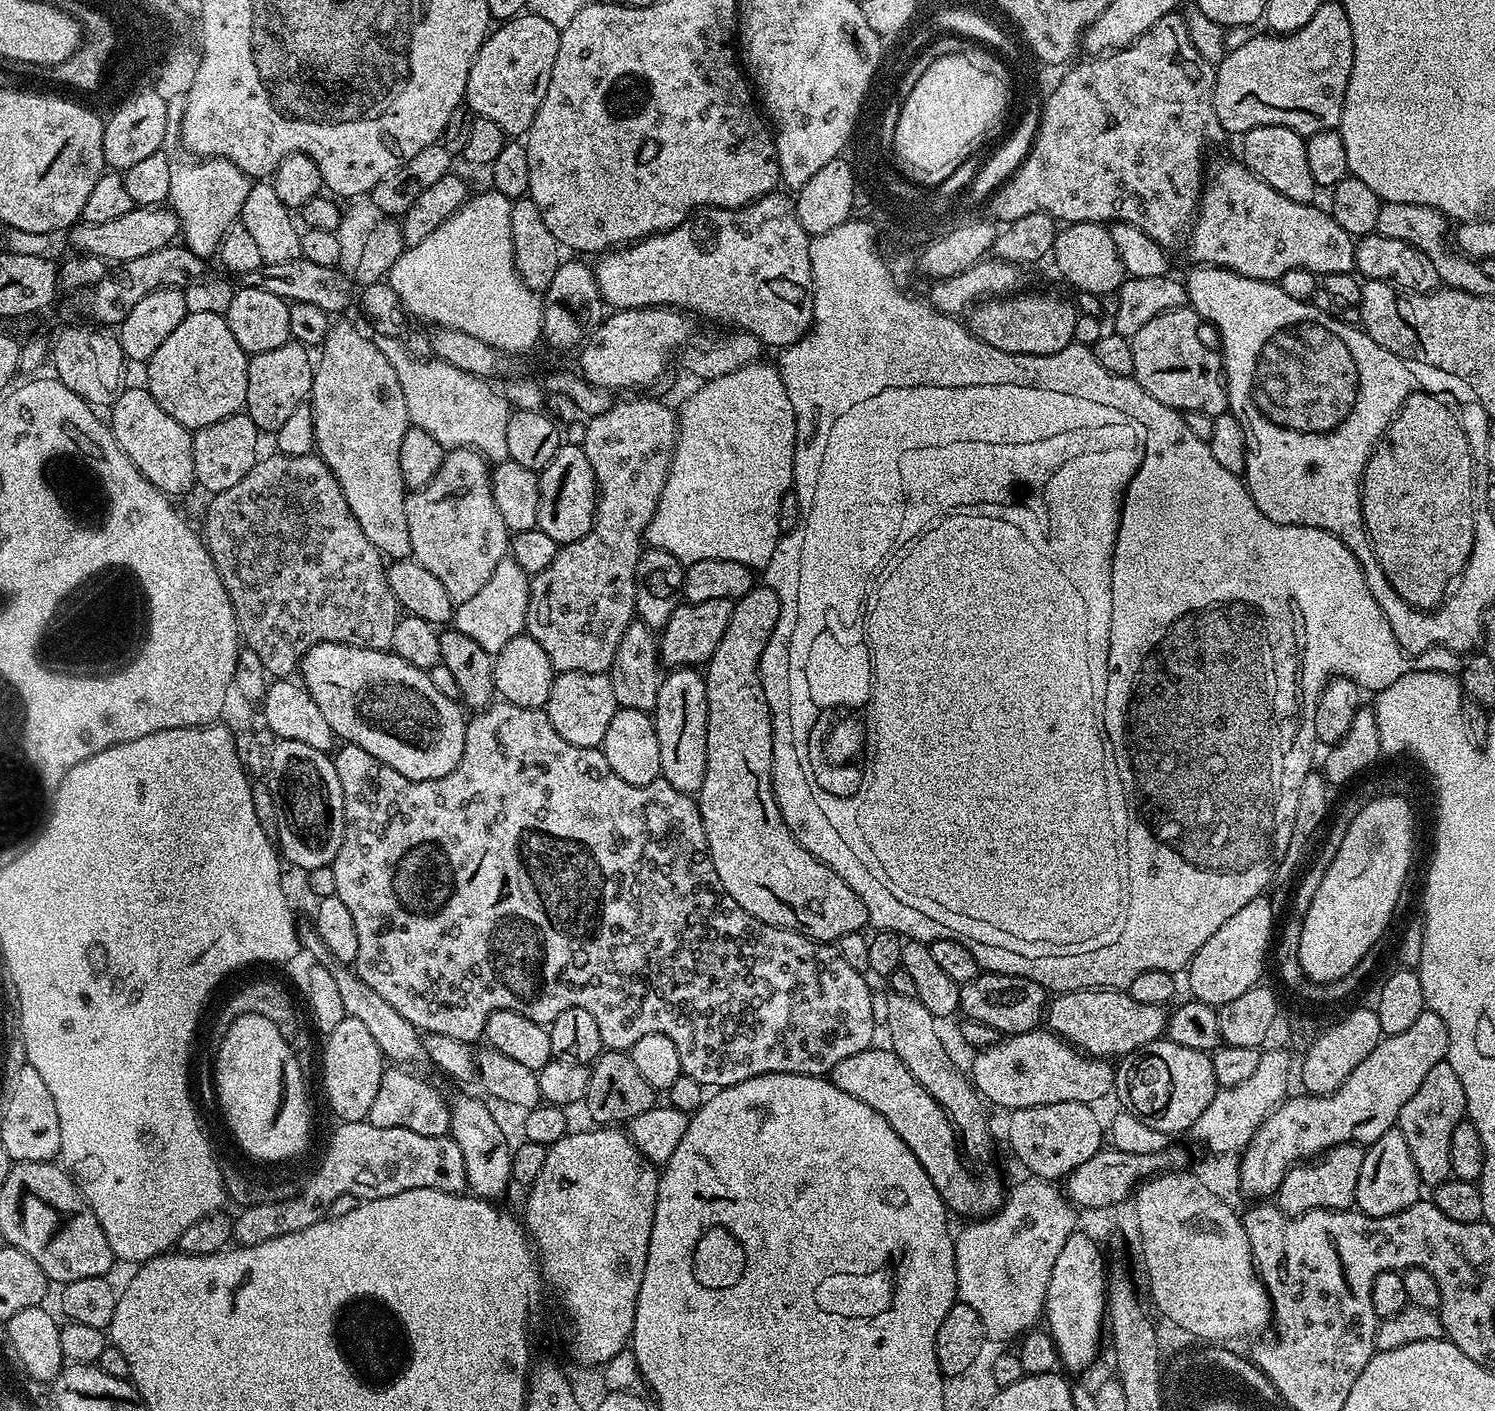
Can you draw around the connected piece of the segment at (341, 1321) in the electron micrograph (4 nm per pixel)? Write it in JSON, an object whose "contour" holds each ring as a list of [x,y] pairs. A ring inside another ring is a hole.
{"contour":[[[360,1292],[360,1296],[348,1296],[332,1323],[332,1345],[340,1352],[340,1360],[350,1366],[352,1373],[360,1379],[360,1384],[373,1388],[376,1392],[392,1388],[396,1380],[408,1372],[412,1365],[412,1339],[408,1337],[408,1327],[400,1312],[384,1300],[384,1296],[372,1296],[372,1292]]]}

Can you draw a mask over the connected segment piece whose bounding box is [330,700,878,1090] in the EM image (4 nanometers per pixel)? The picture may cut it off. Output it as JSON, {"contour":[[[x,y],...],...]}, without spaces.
{"contour":[[[498,700],[473,716],[476,717],[473,719],[471,717],[465,725],[466,742],[463,744],[463,754],[459,759],[459,766],[450,775],[443,776],[441,779],[407,780],[402,774],[398,774],[398,770],[378,762],[378,758],[374,758],[374,754],[366,754],[366,750],[362,750],[362,746],[357,744],[341,743],[334,752],[338,782],[342,782],[344,837],[342,846],[335,858],[332,859],[330,866],[334,870],[335,896],[342,898],[346,910],[350,910],[350,914],[354,918],[354,931],[358,934],[358,954],[354,971],[358,978],[362,978],[362,982],[366,982],[366,986],[370,986],[370,990],[376,991],[381,998],[386,998],[386,1002],[390,1002],[390,1006],[394,1006],[394,1010],[398,1010],[398,1014],[402,1014],[402,1018],[406,1018],[406,1022],[413,1024],[421,1033],[446,1034],[450,1038],[458,1038],[463,1044],[471,1045],[472,1040],[481,1039],[484,1036],[484,1027],[490,1014],[503,1008],[514,1010],[518,1014],[530,1018],[530,1022],[538,1022],[545,1026],[552,1025],[554,1018],[558,1018],[558,1014],[562,1014],[562,1010],[571,1008],[590,1010],[590,1014],[594,1014],[594,1022],[598,1022],[598,1034],[602,1034],[605,1049],[613,1052],[631,1050],[634,1042],[638,1042],[638,1038],[642,1038],[646,1034],[666,1034],[666,1038],[670,1038],[670,1042],[674,1042],[674,1046],[678,1046],[681,1073],[694,1078],[694,1082],[704,1085],[708,1090],[729,1088],[738,1082],[746,1082],[746,1078],[775,1072],[827,1077],[834,1070],[834,1066],[838,1066],[838,1062],[843,1062],[845,1058],[851,1058],[854,1054],[862,1054],[862,1050],[873,1047],[875,1040],[872,1039],[878,1033],[878,1027],[874,1022],[871,1010],[873,989],[868,988],[867,982],[864,981],[865,973],[853,970],[831,943],[811,940],[810,937],[797,932],[764,924],[761,920],[756,920],[750,914],[746,914],[746,910],[742,910],[738,906],[738,902],[734,902],[734,898],[730,898],[730,894],[724,892],[722,882],[714,870],[714,862],[708,853],[706,830],[702,822],[699,803],[689,793],[674,790],[674,786],[670,786],[670,782],[666,782],[663,778],[650,782],[646,786],[630,786],[630,782],[622,782],[622,778],[618,778],[618,774],[614,774],[614,770],[610,770],[610,762],[606,762],[600,748],[574,746],[573,743],[559,736],[552,723],[548,721],[547,711],[518,707],[517,704]]]}

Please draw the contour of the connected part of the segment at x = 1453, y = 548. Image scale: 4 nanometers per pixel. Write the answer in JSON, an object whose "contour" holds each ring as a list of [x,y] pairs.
{"contour":[[[1412,391],[1406,398],[1406,402],[1401,406],[1400,411],[1397,412],[1396,417],[1389,422],[1388,429],[1382,433],[1378,443],[1373,446],[1370,458],[1364,467],[1364,476],[1360,479],[1362,518],[1364,519],[1364,529],[1368,531],[1368,541],[1372,543],[1372,553],[1376,556],[1376,561],[1382,566],[1382,574],[1386,574],[1390,586],[1394,586],[1394,590],[1398,590],[1400,597],[1411,608],[1419,608],[1421,610],[1439,609],[1449,595],[1454,581],[1461,575],[1464,567],[1468,564],[1471,547],[1474,546],[1475,516],[1478,509],[1476,504],[1468,508],[1468,480],[1473,475],[1472,444],[1468,441],[1468,436],[1464,433],[1464,428],[1460,425],[1459,418],[1452,413],[1451,406],[1443,404],[1438,397],[1431,396],[1428,392]]]}

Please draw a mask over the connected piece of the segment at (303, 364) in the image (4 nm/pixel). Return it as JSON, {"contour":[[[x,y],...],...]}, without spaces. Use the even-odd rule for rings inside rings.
{"contour":[[[289,342],[278,346],[278,350],[266,350],[257,352],[249,359],[248,377],[246,378],[246,415],[255,422],[261,433],[275,434],[290,418],[293,410],[298,410],[300,404],[309,399],[312,390],[312,369],[314,367],[313,357],[308,357],[309,349],[305,345]]]}

